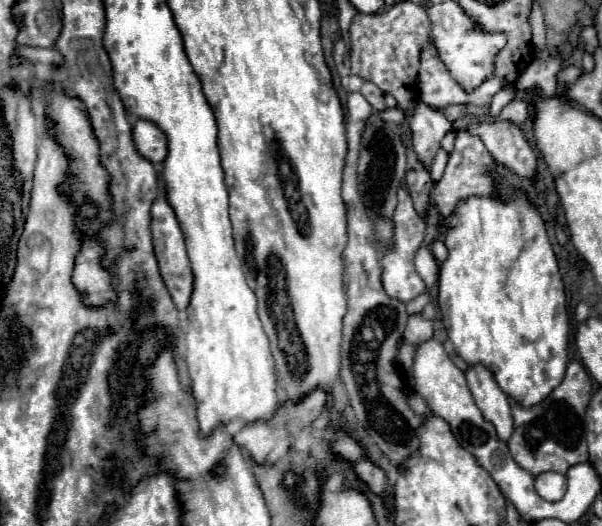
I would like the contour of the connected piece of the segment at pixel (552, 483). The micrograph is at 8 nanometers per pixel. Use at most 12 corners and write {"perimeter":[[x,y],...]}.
{"perimeter":[[547,472],[535,478],[535,492],[545,500],[561,500],[565,476]]}

